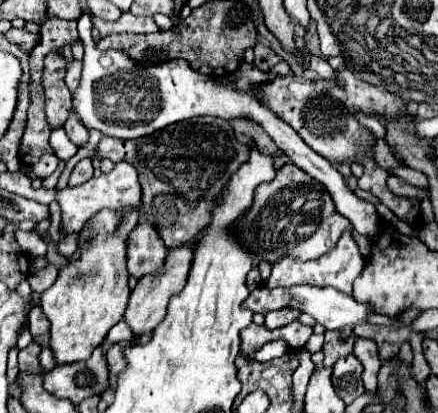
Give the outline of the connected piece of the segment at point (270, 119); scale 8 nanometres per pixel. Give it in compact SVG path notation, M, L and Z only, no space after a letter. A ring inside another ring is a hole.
M93 50L83 58L83 72L77 90L73 92L73 112L89 130L99 130L105 136L135 140L141 136L149 136L165 126L171 126L181 120L191 120L195 116L217 116L225 120L247 118L257 122L273 140L291 156L291 162L321 182L331 198L335 200L335 208L347 220L351 220L357 232L363 232L371 240L371 228L375 228L377 210L373 204L355 196L343 176L329 164L329 160L321 158L313 152L299 134L287 126L279 116L275 116L265 104L261 104L253 94L241 92L231 84L221 84L219 78L201 74L189 66L187 60L173 58L167 62L159 62L153 66L139 66L127 52L123 50Z

